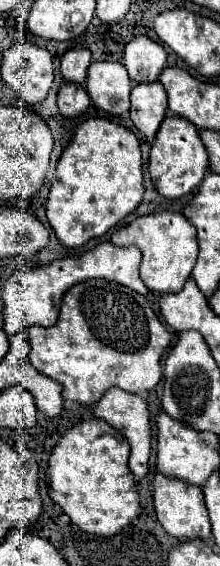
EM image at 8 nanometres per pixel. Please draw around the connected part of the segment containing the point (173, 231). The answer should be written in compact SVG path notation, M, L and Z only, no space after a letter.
M157 211L149 215L139 215L129 225L117 229L111 237L113 245L129 247L135 245L143 253L141 261L141 279L151 291L159 293L175 293L179 291L187 277L193 271L197 259L197 235L193 225L177 211Z

